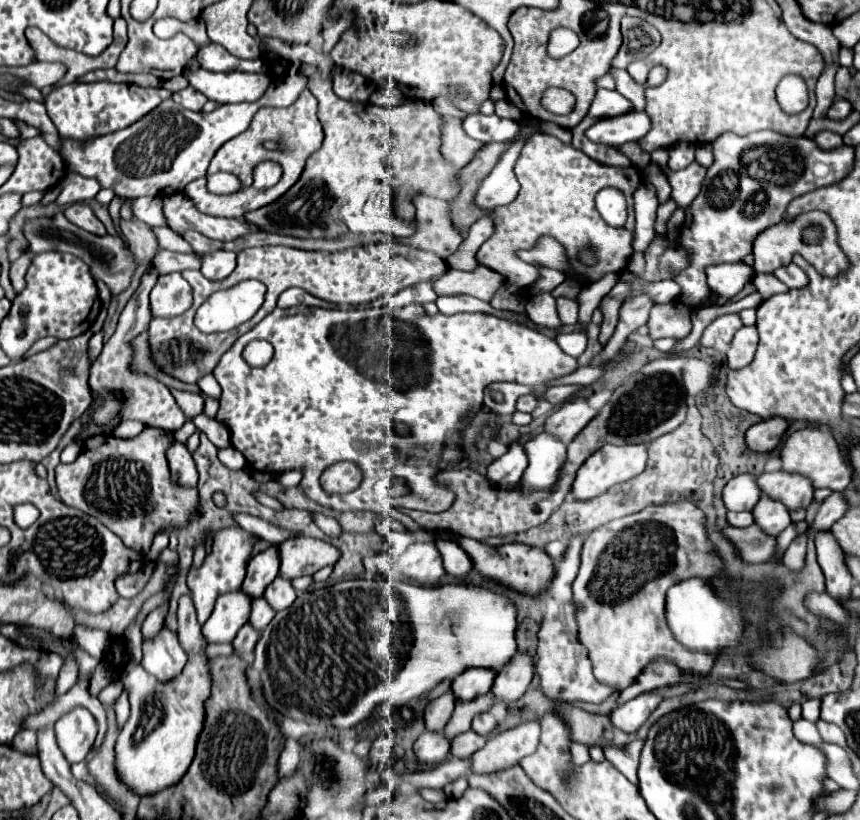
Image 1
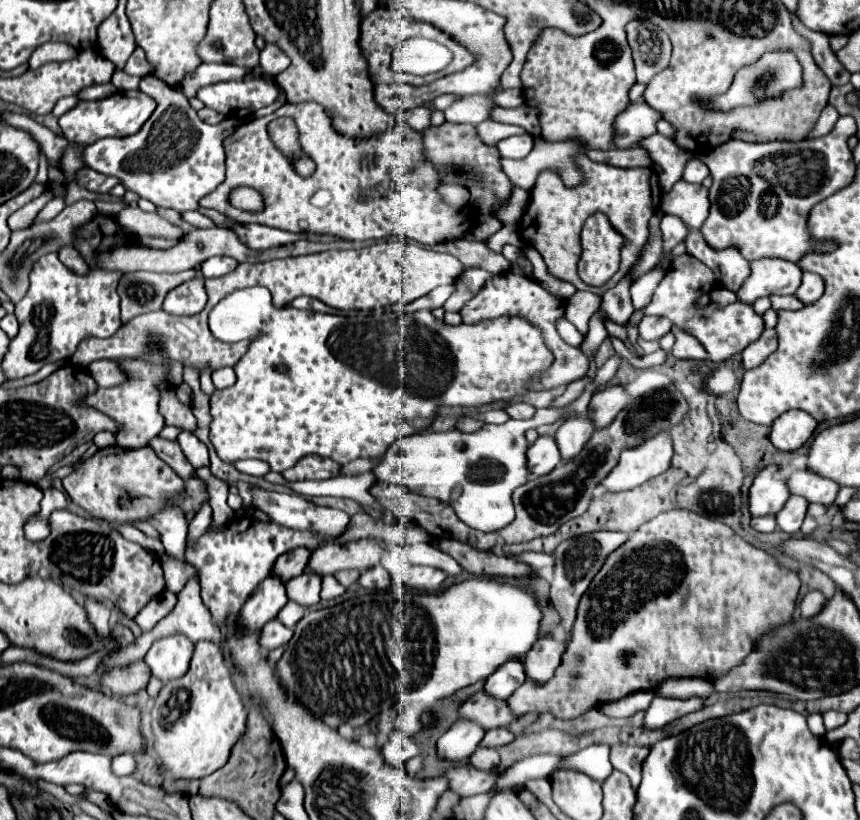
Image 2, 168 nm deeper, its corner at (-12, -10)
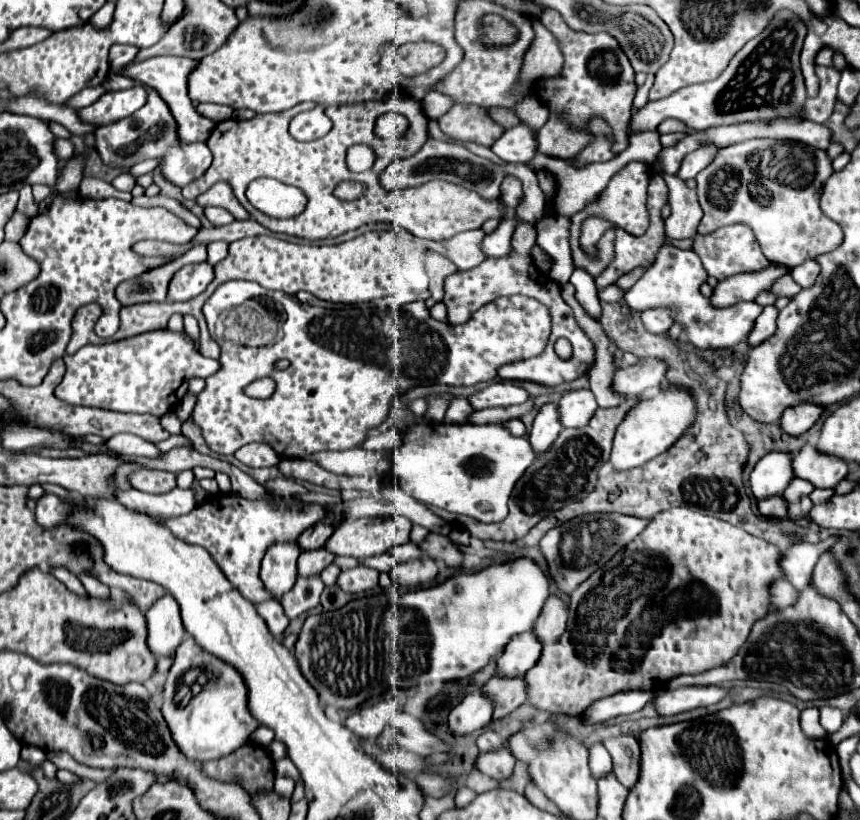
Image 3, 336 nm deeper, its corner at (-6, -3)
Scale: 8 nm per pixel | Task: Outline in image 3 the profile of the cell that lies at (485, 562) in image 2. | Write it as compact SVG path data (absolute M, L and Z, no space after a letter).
M430 533L418 547L420 547L420 551L426 557L430 557L430 559L442 559L448 567L460 567L462 565L462 553L444 535Z

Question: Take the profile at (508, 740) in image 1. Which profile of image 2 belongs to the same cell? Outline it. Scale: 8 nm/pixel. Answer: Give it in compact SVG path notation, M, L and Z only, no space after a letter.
M464 764L464 766L450 768L446 776L450 780L450 790L466 798L466 796L492 790L496 786L496 780L500 778L500 772L498 770L478 770L472 764Z

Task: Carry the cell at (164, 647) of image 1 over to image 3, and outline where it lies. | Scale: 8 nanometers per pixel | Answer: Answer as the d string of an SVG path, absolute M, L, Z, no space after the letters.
M164 593L146 611L148 647L156 657L172 655L184 637L180 607L170 593Z

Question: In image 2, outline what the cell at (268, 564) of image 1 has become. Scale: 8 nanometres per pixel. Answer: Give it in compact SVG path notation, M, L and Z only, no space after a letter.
M308 548L290 550L290 552L282 554L282 556L274 562L272 574L274 574L276 578L288 582L290 578L296 578L296 576L300 576L300 574L306 570L308 558L310 558L310 550L308 550Z

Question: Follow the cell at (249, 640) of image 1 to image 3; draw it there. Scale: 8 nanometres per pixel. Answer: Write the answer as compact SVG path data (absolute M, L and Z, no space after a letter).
M266 601L266 603L256 605L256 609L258 609L258 615L266 621L270 633L274 637L280 637L284 629L288 627L288 617L284 613L284 607L278 601Z

